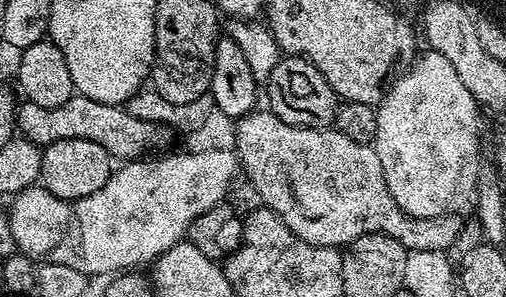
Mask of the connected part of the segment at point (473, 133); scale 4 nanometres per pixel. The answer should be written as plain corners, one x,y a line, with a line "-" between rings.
433,49
426,53
420,53
404,69
407,71
390,83
375,111
377,132
373,145
381,159
385,184
393,192
393,200
414,218
462,211
462,206
474,199
481,165
481,107
445,56

